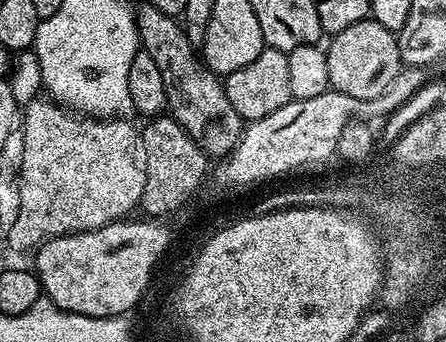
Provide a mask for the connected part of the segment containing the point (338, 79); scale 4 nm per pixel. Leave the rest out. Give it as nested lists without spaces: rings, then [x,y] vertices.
[[[373,19],[345,27],[345,31],[334,34],[330,41],[331,46],[326,46],[325,52],[329,63],[330,88],[336,93],[353,95],[353,99],[362,101],[373,99],[373,95],[381,95],[381,91],[389,87],[393,75],[400,71],[398,36]]]

